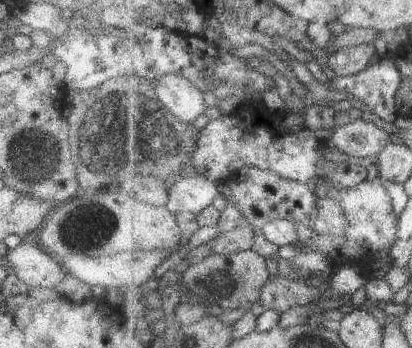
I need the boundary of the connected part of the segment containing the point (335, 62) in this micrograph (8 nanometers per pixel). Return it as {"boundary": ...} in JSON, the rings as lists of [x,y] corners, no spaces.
{"boundary":[[[373,44],[341,47],[330,54],[327,65],[337,76],[357,75],[370,66],[375,52]]]}

